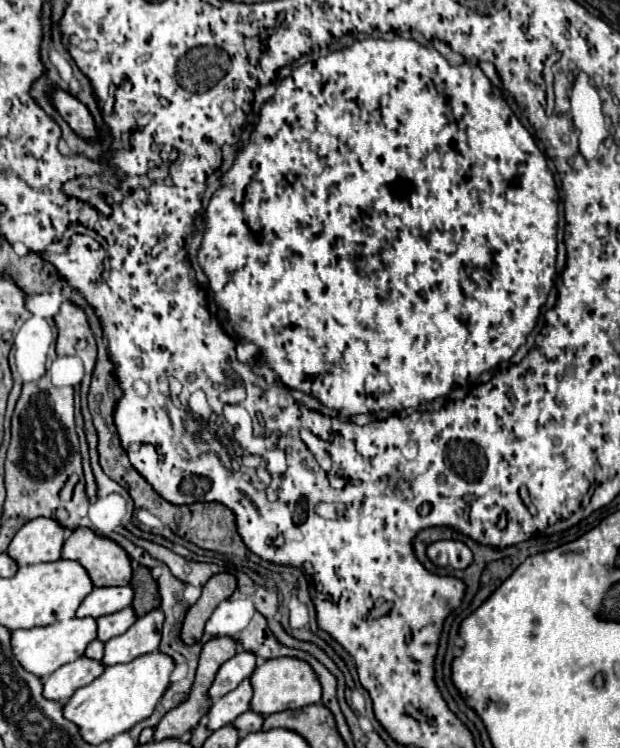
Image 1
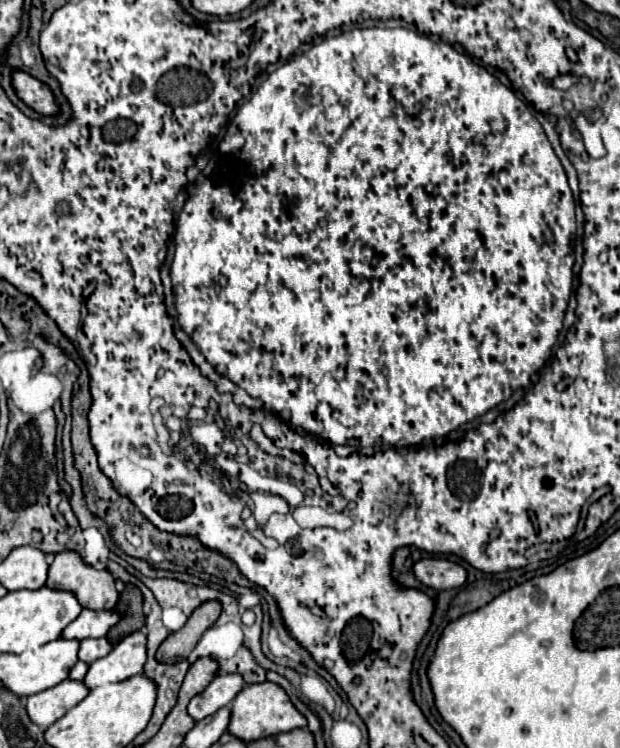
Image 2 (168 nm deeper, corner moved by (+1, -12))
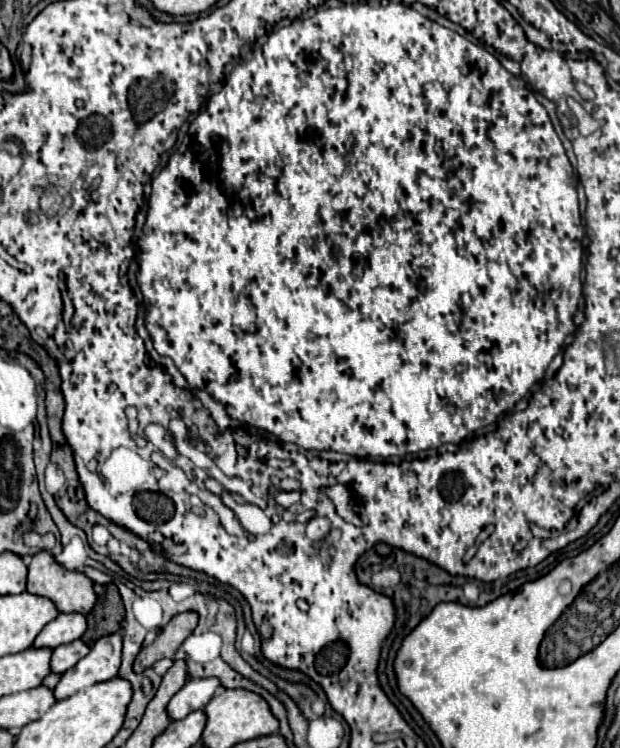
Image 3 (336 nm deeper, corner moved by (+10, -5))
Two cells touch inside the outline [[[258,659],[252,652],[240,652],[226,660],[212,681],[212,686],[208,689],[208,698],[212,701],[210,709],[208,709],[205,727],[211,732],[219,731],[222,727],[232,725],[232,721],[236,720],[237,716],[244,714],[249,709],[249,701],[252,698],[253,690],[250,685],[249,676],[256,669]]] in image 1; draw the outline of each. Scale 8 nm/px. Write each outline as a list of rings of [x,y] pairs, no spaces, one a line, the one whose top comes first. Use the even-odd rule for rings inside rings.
[[[240,652],[226,660],[212,681],[212,686],[208,689],[210,701],[218,700],[239,686],[244,679],[249,679],[256,669],[258,659],[252,652]]]
[[[244,679],[237,688],[224,694],[222,698],[213,700],[208,709],[205,727],[215,732],[222,727],[232,725],[232,721],[236,720],[237,716],[248,711],[252,694],[250,679]]]

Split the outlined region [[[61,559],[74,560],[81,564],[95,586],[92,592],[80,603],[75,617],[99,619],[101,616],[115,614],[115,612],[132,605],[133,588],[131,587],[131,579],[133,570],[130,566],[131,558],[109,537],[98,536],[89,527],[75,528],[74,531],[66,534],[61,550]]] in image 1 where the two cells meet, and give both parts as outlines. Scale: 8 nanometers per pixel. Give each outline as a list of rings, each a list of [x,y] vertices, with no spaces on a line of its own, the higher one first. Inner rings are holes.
[[[89,527],[75,528],[66,534],[61,550],[61,559],[74,560],[81,564],[90,576],[95,587],[122,587],[131,585],[133,570],[131,558],[118,544],[109,537],[98,536]]]
[[[131,585],[122,587],[94,587],[84,598],[76,610],[75,617],[99,619],[101,616],[115,614],[132,605],[133,588]]]

